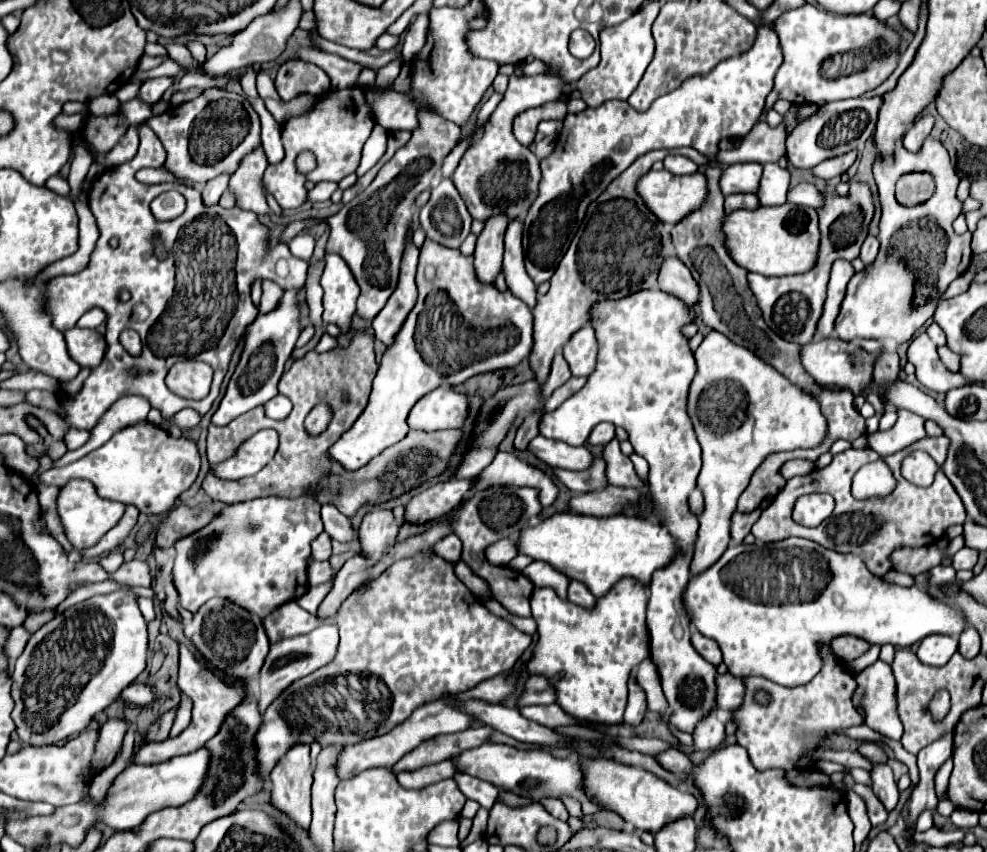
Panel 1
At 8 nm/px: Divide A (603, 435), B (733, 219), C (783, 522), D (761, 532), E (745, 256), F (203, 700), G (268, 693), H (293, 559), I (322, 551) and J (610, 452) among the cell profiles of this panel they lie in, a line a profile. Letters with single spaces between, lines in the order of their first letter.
A
B E
C D
F
G
H
I
J

